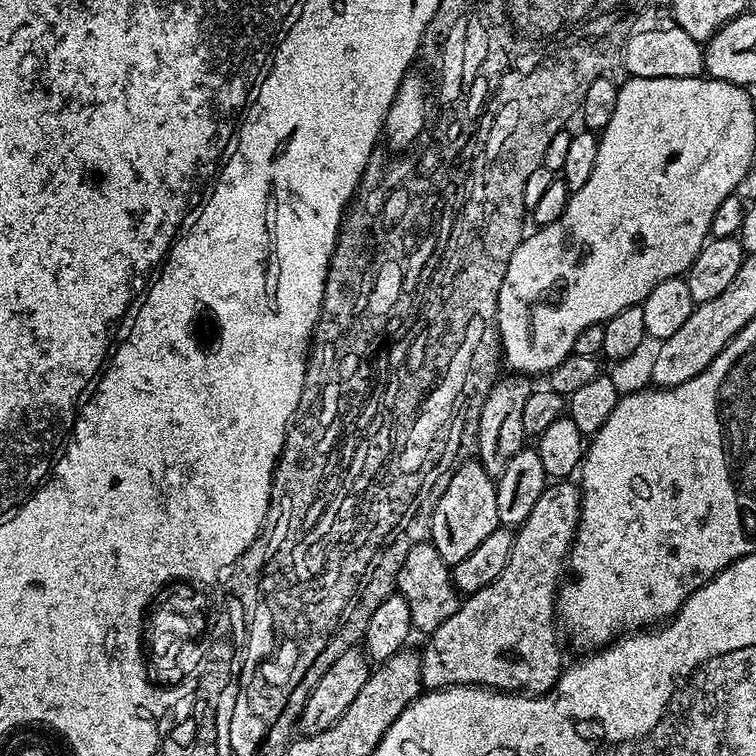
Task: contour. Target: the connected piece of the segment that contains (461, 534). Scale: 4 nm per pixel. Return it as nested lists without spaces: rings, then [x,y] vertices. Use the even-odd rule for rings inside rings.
[[[465,459],[464,464],[453,474],[438,498],[436,509],[432,512],[430,542],[442,554],[450,566],[462,562],[466,554],[473,552],[484,539],[501,527],[498,518],[498,498],[496,480],[486,472],[479,459]]]

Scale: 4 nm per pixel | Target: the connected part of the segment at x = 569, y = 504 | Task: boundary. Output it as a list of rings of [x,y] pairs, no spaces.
[[[552,482],[542,490],[542,498],[538,498],[534,510],[530,510],[524,523],[515,529],[516,541],[514,550],[510,550],[506,570],[502,570],[490,586],[471,593],[459,610],[450,614],[450,618],[446,618],[446,622],[427,637],[428,645],[420,656],[420,683],[425,689],[475,684],[494,688],[497,692],[543,694],[556,685],[562,671],[556,598],[566,572],[572,541],[576,539],[576,528],[580,524],[580,490],[575,483],[568,483],[572,482]]]

